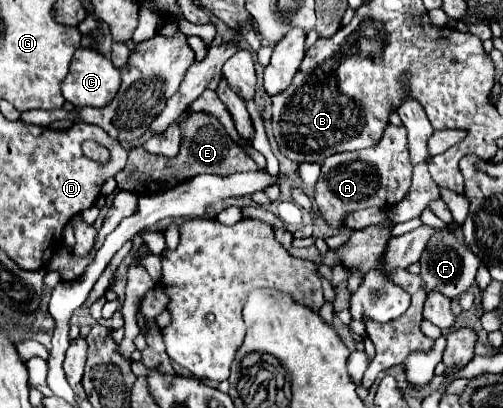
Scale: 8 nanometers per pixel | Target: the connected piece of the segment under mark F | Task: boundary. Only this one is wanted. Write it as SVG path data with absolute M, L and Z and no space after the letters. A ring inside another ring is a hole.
M425 208L419 216L421 224L423 226L431 226L435 228L435 234L431 236L427 248L423 250L421 258L419 258L419 264L421 264L421 280L423 280L423 286L425 286L425 292L441 292L443 296L447 298L455 298L463 292L467 292L467 288L475 282L475 274L477 274L477 268L481 266L481 260L457 238L455 232L451 232L447 228L447 224L443 220L439 220L429 208Z

